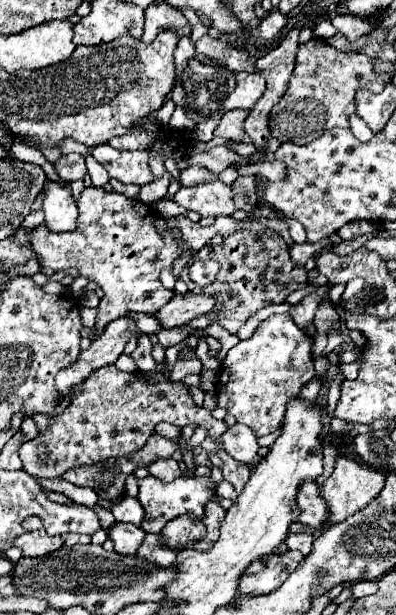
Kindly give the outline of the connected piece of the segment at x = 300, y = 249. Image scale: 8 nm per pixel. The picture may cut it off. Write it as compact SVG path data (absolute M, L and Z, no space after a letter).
M329 237L319 241L319 243L304 243L304 244L293 244L290 248L290 255L294 262L297 264L304 265L306 261L315 253L323 251L325 245L331 245Z

